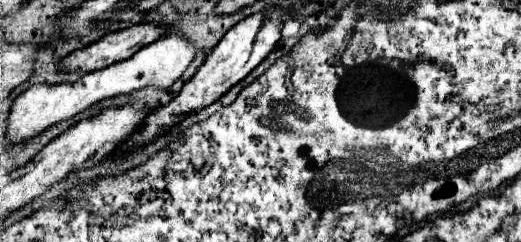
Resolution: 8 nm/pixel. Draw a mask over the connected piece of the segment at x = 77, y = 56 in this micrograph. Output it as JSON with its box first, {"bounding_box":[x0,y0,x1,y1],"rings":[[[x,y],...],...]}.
{"bounding_box":[60,23,166,73],"rings":[[[144,23],[144,25],[134,25],[116,33],[108,33],[100,41],[84,49],[72,51],[68,57],[64,57],[60,63],[60,71],[88,73],[88,71],[96,71],[112,63],[118,63],[122,59],[128,59],[132,53],[146,47],[148,43],[158,41],[158,37],[164,35],[164,27],[166,25],[160,27],[154,23]]]}

